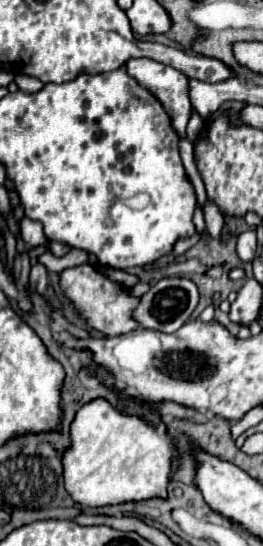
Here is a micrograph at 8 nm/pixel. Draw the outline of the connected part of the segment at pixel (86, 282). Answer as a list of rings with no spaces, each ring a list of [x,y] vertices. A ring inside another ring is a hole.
[[[77,265],[73,269],[65,269],[61,273],[61,287],[63,287],[65,295],[73,299],[75,307],[85,315],[87,323],[91,327],[95,327],[97,331],[105,333],[107,337],[123,335],[123,333],[129,333],[129,331],[133,331],[133,329],[139,327],[137,321],[131,317],[131,313],[137,307],[139,299],[131,297],[125,287],[121,287],[121,285],[111,283],[109,279],[105,279],[93,267],[89,267],[89,265]]]

